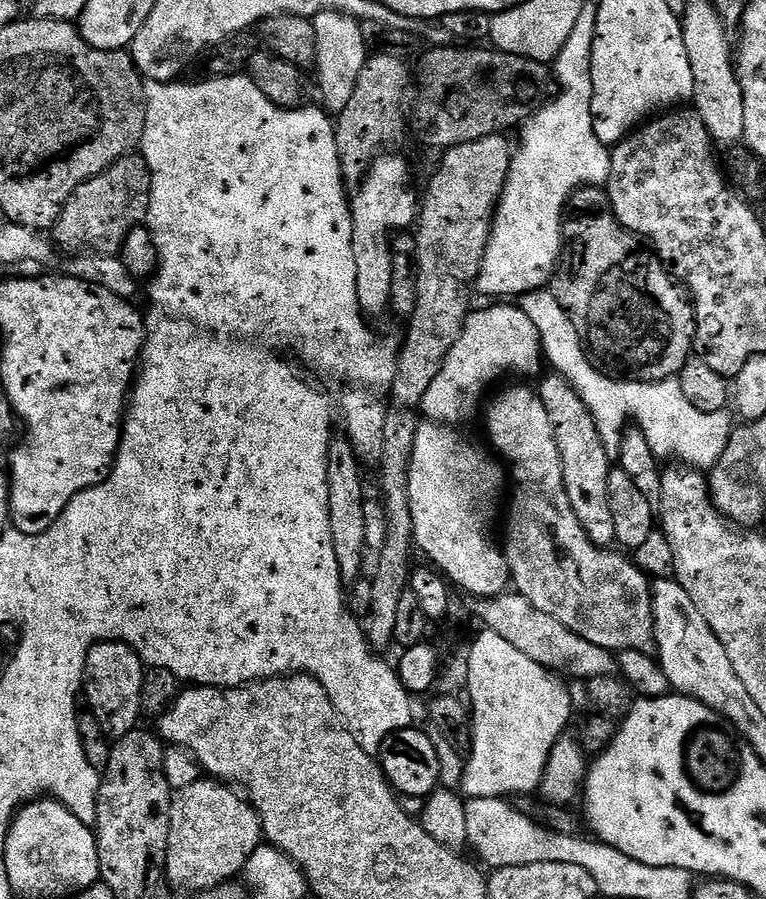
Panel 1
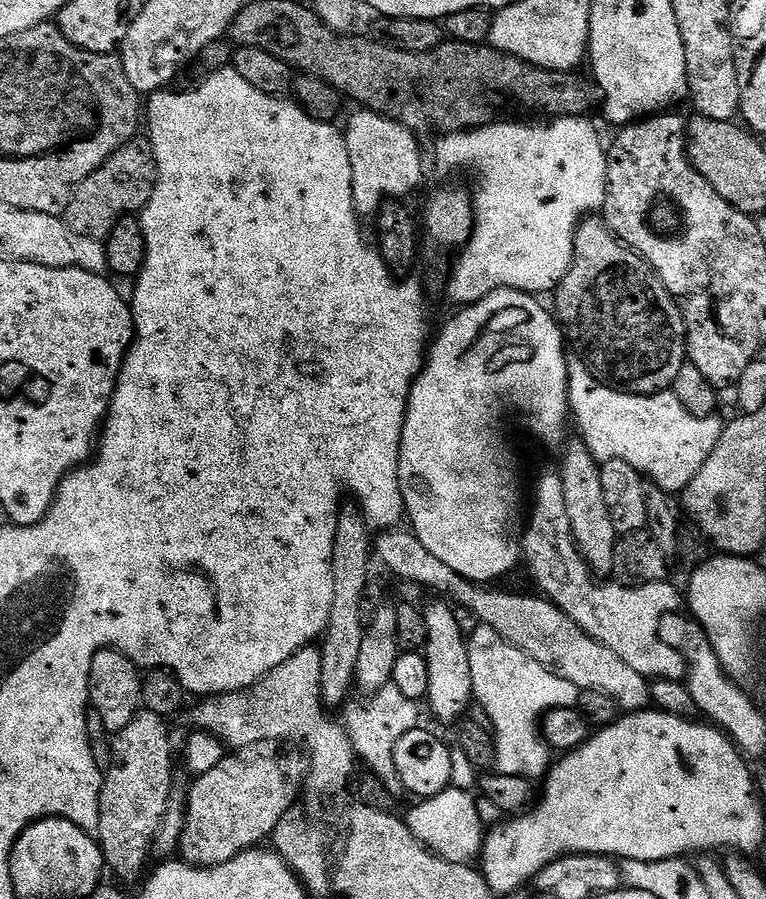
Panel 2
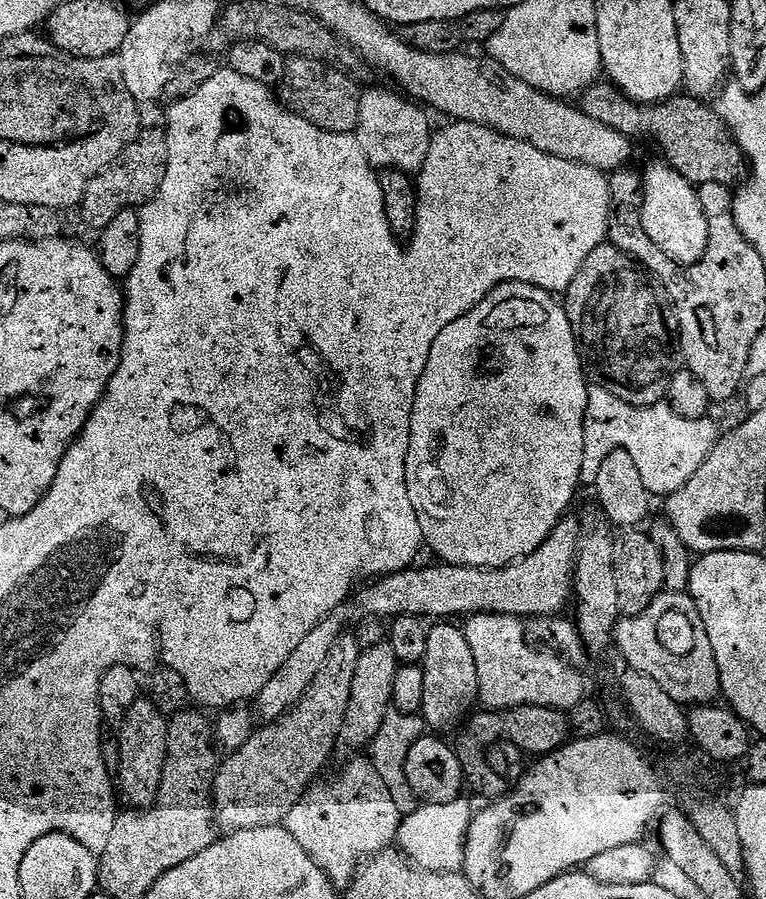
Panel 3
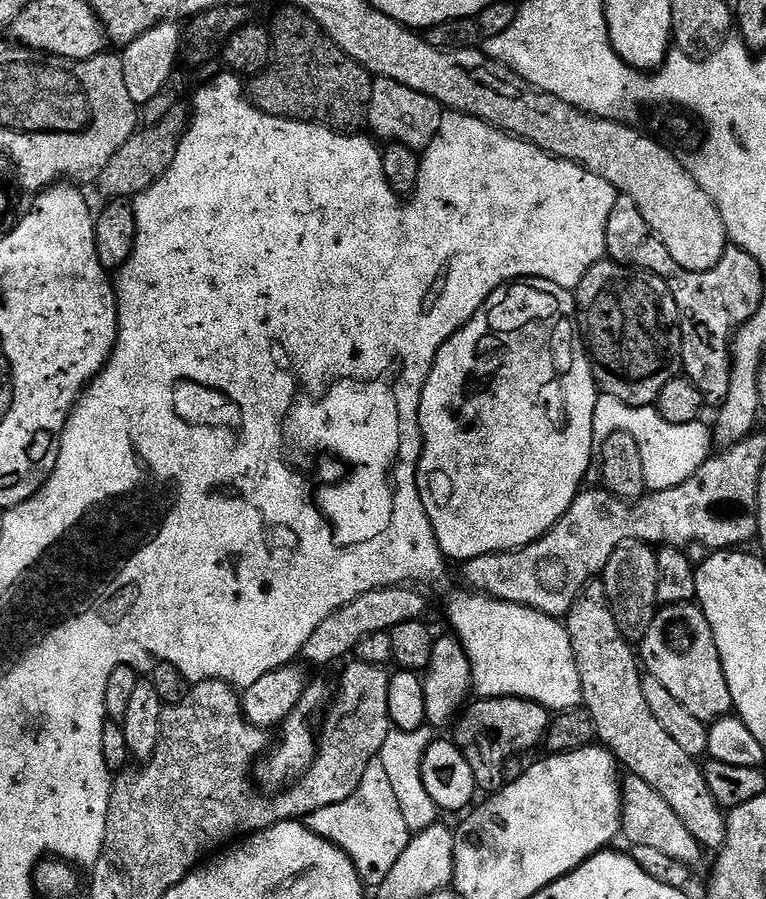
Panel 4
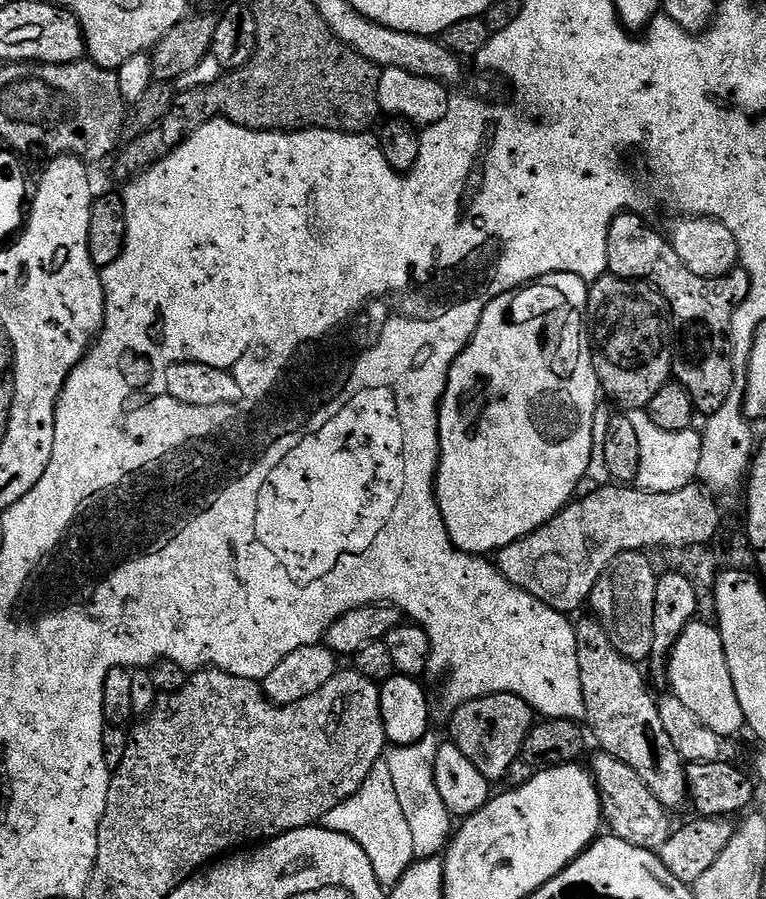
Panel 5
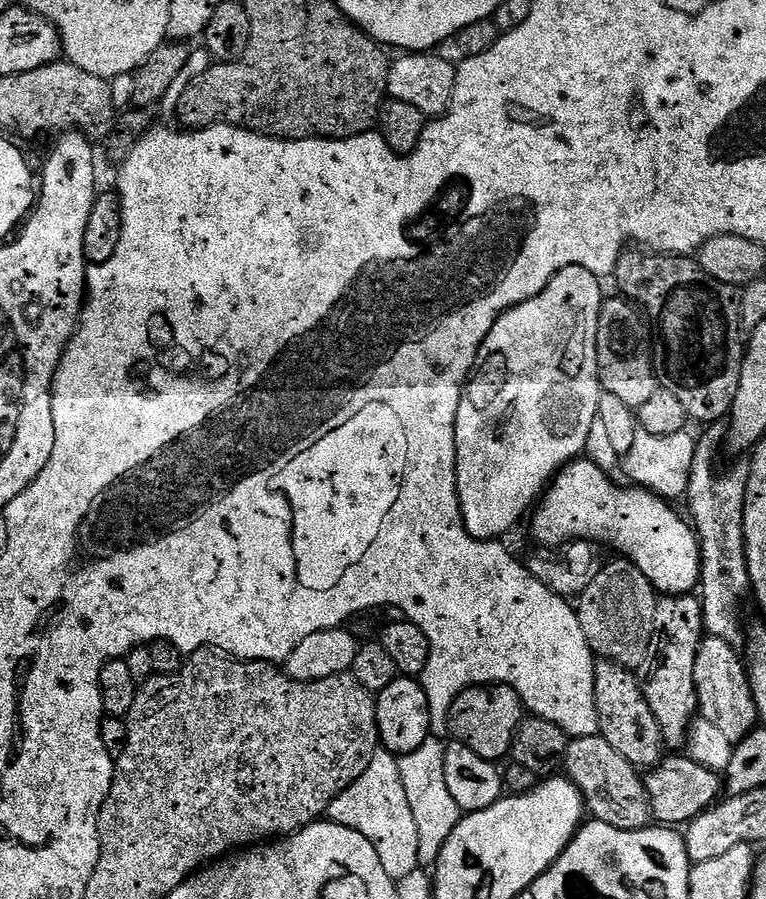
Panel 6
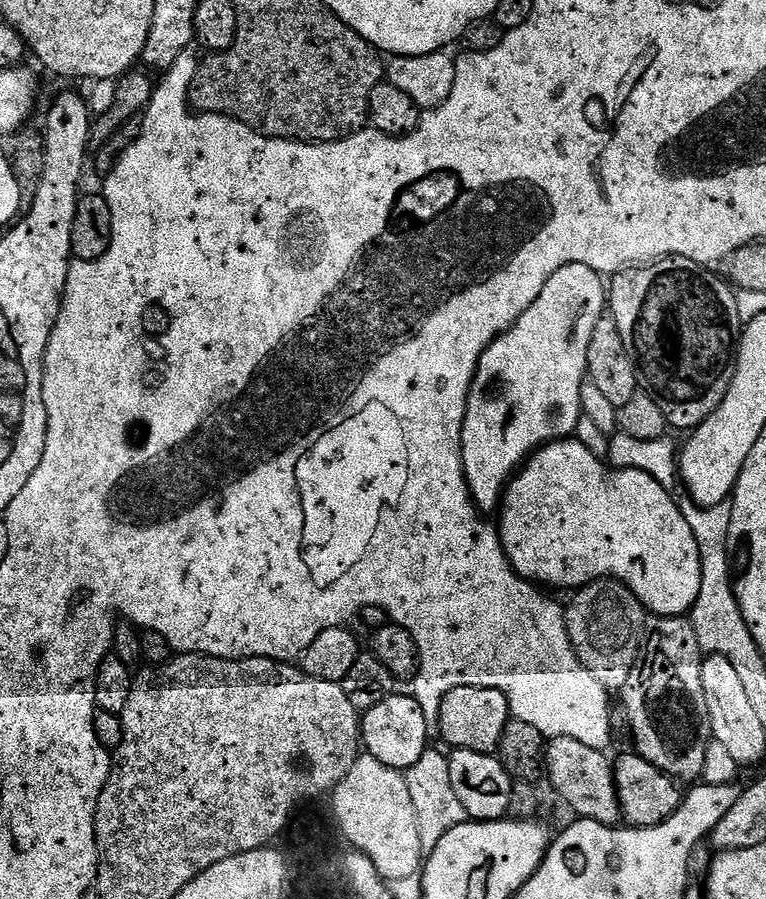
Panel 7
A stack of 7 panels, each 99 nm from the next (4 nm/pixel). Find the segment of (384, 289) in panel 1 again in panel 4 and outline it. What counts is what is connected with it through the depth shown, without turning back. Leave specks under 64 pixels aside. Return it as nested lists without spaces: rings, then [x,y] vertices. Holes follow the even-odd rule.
[[[377,76],[372,81],[366,124],[369,129],[372,127],[371,135],[377,141],[405,144],[417,150],[426,149],[430,142],[434,142],[444,115],[444,105],[426,94],[420,94],[418,90],[410,90],[410,86],[402,86],[402,82],[394,82],[394,78]]]

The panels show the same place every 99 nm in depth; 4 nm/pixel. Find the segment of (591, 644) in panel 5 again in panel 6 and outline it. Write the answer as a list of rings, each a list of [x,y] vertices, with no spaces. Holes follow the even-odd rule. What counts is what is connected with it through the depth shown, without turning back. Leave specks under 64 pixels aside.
[[[600,660],[596,665],[596,682],[594,684],[594,694],[596,705],[598,706],[598,722],[600,723],[599,735],[606,738],[606,742],[610,742],[610,746],[614,746],[614,750],[618,750],[618,754],[622,754],[622,758],[626,758],[626,762],[630,762],[638,770],[651,770],[656,767],[666,756],[666,745],[662,738],[662,730],[658,726],[658,718],[654,718],[654,710],[650,710],[650,702],[646,702],[644,697],[644,689],[641,681],[638,679],[637,673],[631,668],[623,668],[621,664],[616,664],[613,660]]]

